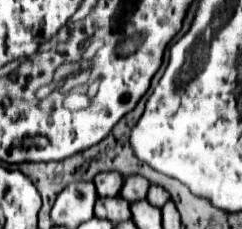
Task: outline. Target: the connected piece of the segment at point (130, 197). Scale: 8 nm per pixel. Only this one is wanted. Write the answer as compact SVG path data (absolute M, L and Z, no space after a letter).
M128 175L128 177L124 179L120 197L124 197L124 199L130 201L130 203L140 201L140 199L146 199L148 187L150 187L150 181L148 181L146 177L142 177L142 175Z

